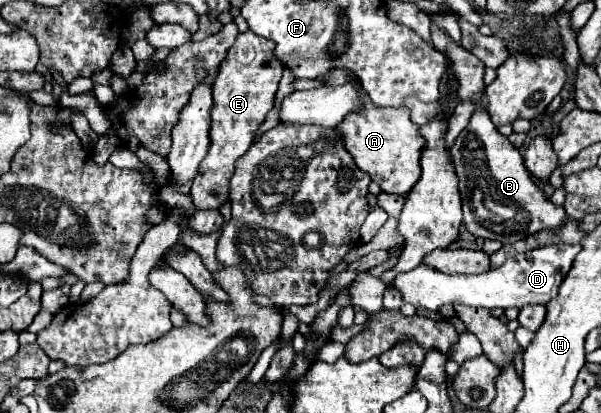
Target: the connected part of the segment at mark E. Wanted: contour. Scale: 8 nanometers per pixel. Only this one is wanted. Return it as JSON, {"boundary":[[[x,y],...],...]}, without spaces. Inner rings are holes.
{"boundary":[[[253,32],[237,36],[229,48],[227,58],[221,62],[219,76],[213,84],[213,110],[211,110],[211,146],[207,156],[201,160],[199,174],[191,188],[191,198],[197,210],[219,210],[229,202],[229,180],[235,170],[235,162],[255,142],[257,128],[265,122],[267,112],[273,108],[275,92],[281,80],[281,64],[273,58],[273,42]],[[253,50],[253,60],[251,60]]]}

